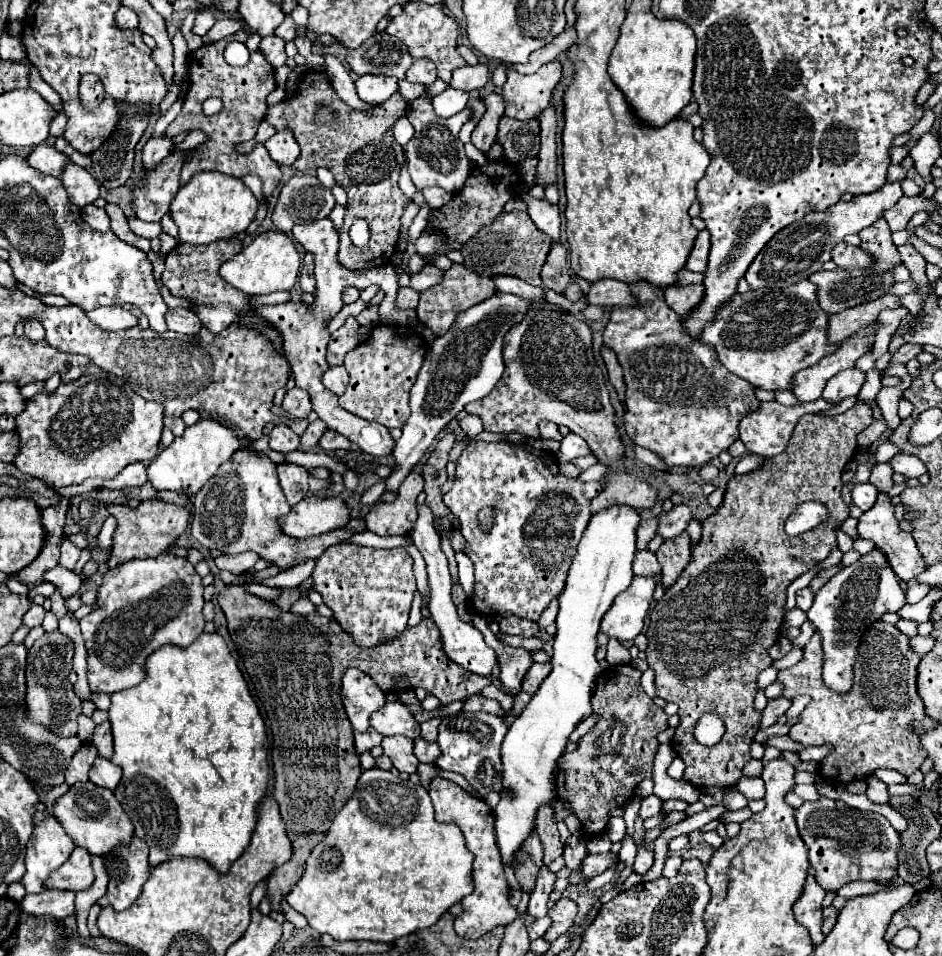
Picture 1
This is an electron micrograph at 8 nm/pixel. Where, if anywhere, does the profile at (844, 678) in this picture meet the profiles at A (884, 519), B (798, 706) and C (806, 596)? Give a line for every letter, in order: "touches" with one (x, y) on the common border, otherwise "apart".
A: touches (889, 565)
B: apart
C: touches (812, 603)

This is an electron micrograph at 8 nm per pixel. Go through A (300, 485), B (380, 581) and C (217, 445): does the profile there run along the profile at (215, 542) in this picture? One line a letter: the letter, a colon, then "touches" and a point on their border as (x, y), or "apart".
A: touches (281, 487)
B: touches (329, 547)
C: touches (222, 464)

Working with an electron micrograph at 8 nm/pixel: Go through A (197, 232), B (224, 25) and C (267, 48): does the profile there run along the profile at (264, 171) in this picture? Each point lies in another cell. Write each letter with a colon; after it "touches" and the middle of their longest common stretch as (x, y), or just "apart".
A: touches (211, 170)
B: touches (214, 41)
C: touches (266, 59)

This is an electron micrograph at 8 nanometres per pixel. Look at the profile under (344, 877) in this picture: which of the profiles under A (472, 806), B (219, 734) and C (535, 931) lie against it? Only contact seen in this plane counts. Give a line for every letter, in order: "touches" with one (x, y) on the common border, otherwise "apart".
A: touches (463, 838)
B: apart
C: apart

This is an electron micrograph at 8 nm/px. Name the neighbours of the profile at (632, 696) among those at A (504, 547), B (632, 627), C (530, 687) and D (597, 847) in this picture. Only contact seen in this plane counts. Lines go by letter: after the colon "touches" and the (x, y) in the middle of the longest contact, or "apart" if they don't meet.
A: apart
B: apart
C: apart
D: touches (595, 835)

